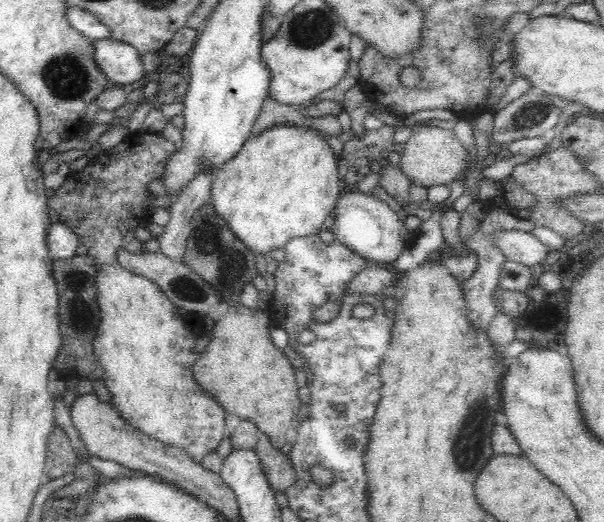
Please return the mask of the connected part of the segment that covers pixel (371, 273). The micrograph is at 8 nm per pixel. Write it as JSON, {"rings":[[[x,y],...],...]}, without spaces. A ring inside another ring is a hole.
{"rings":[[[379,266],[364,268],[345,285],[348,294],[379,295],[384,288],[395,284],[397,274]]]}

